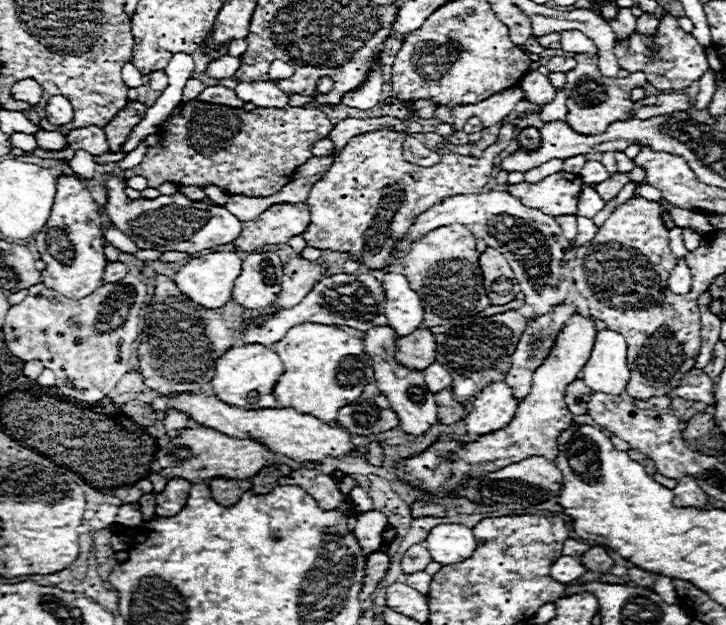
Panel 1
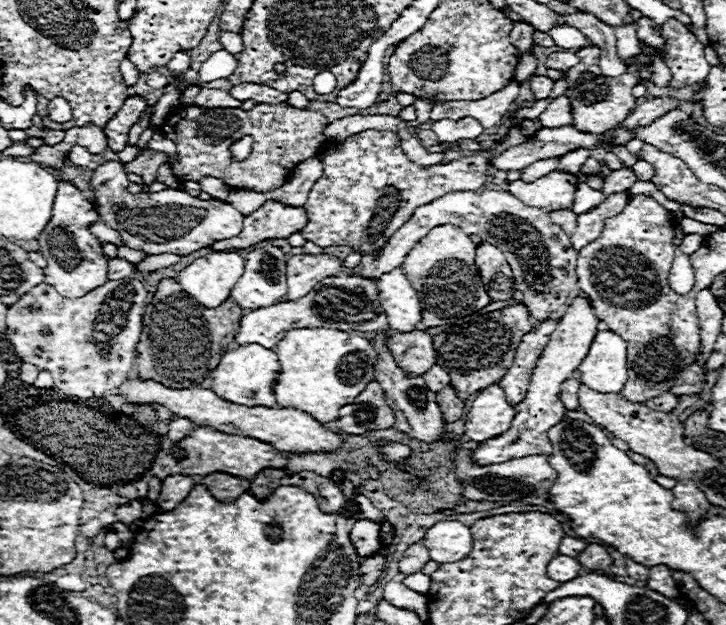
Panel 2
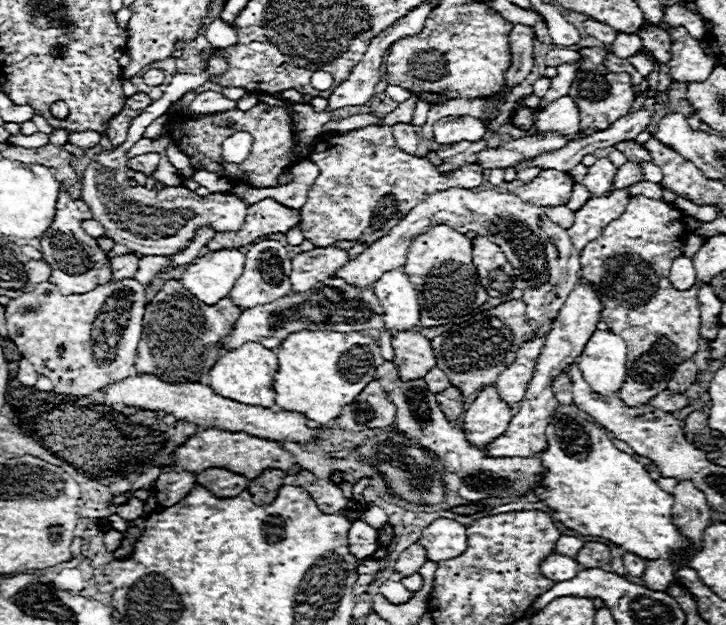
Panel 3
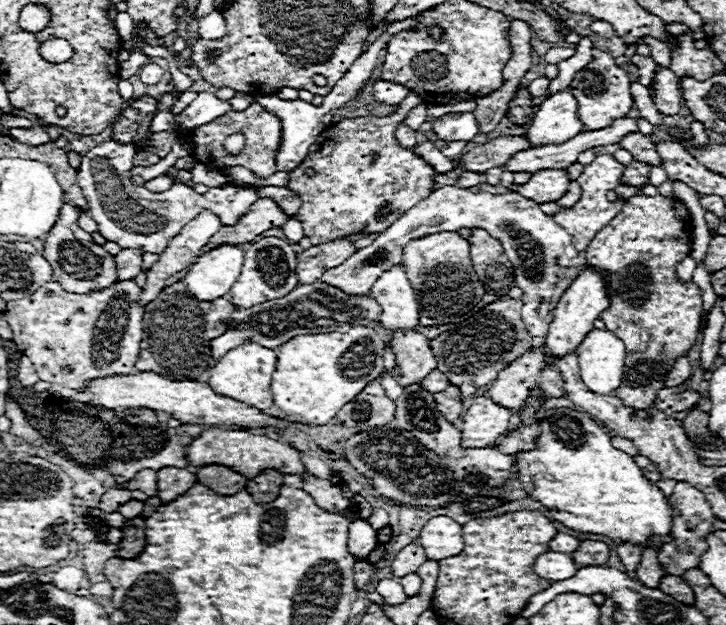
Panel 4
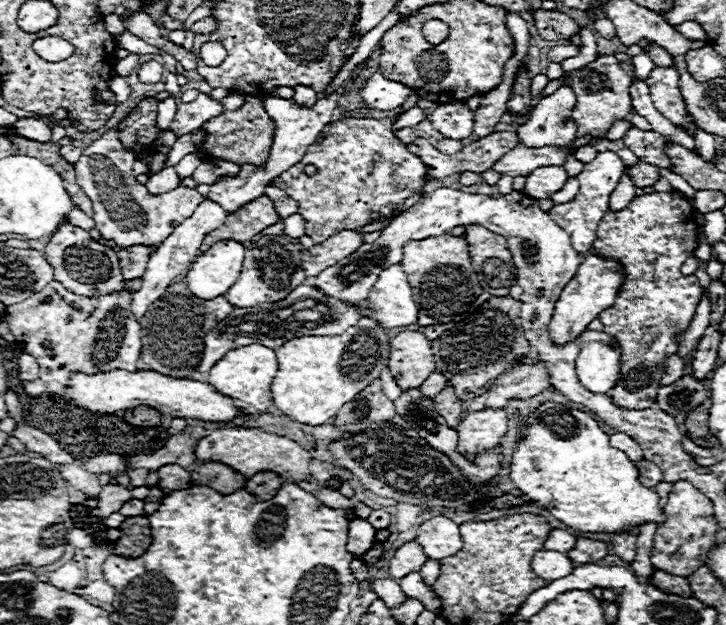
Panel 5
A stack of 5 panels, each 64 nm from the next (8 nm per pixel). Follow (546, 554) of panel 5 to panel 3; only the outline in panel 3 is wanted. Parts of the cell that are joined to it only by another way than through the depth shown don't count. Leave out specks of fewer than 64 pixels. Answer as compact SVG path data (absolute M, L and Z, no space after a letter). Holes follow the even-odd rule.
M552 552L548 558L542 560L540 572L554 582L562 582L562 580L568 580L568 578L574 578L580 572L580 564L570 556Z

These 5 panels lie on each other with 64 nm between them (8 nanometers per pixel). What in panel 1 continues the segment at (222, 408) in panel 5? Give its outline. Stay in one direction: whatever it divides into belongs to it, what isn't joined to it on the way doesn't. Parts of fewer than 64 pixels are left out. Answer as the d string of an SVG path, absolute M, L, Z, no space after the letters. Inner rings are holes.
M204 392L168 394L168 406L178 412L184 412L188 418L192 418L198 424L212 426L214 430L224 432L228 436L264 442L264 446L276 450L276 454L288 456L298 462L316 462L316 460L322 460L324 456L346 456L354 450L352 438L346 430L324 424L314 416L300 414L294 408L244 410L238 406L230 406L218 400L216 396L208 396Z

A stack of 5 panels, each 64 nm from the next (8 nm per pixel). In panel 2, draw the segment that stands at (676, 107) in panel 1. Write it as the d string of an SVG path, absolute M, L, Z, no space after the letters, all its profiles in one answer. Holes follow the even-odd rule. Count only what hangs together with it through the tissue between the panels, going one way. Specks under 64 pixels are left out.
M654 98L654 100L646 100L644 104L636 106L636 110L632 110L632 114L620 122L616 128L626 128L626 130L636 130L640 126L648 126L650 122L654 122L658 116L670 112L676 108L676 100L670 98Z

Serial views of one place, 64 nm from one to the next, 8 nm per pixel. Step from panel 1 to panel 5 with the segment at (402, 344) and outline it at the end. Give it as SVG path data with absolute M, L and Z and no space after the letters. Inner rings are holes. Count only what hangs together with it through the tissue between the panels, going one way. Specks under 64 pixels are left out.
M400 332L390 342L388 368L402 392L420 388L424 380L436 370L430 340L420 332Z

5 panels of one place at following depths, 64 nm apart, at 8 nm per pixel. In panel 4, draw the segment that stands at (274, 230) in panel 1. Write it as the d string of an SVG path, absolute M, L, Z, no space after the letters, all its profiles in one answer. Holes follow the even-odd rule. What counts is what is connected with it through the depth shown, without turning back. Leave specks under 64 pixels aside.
M270 198L256 200L250 210L234 224L234 226L222 226L202 248L202 252L212 250L212 246L220 246L224 242L228 244L246 244L252 242L258 234L262 234L268 228L282 226L288 220L288 216L272 202Z

